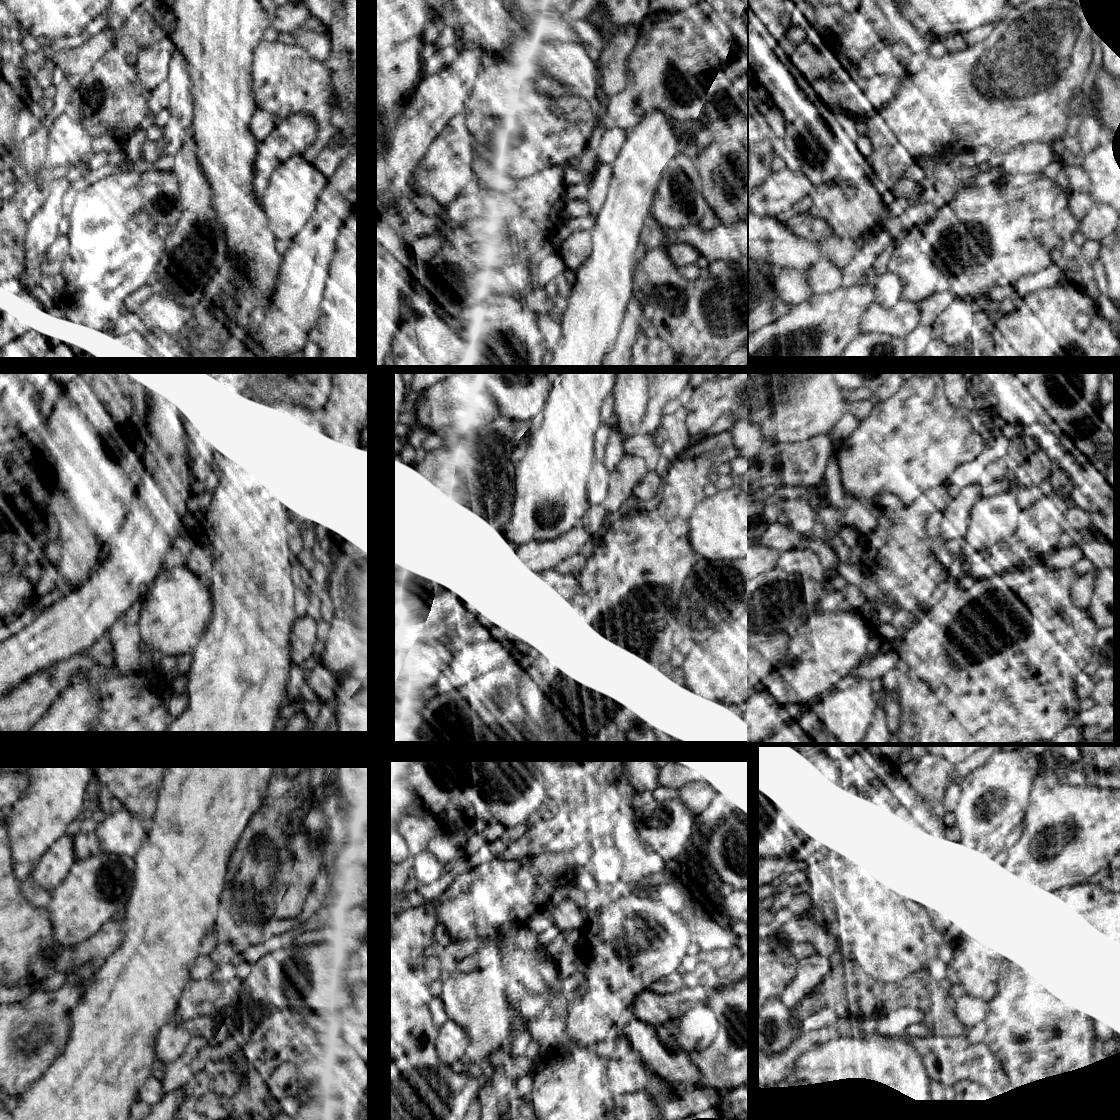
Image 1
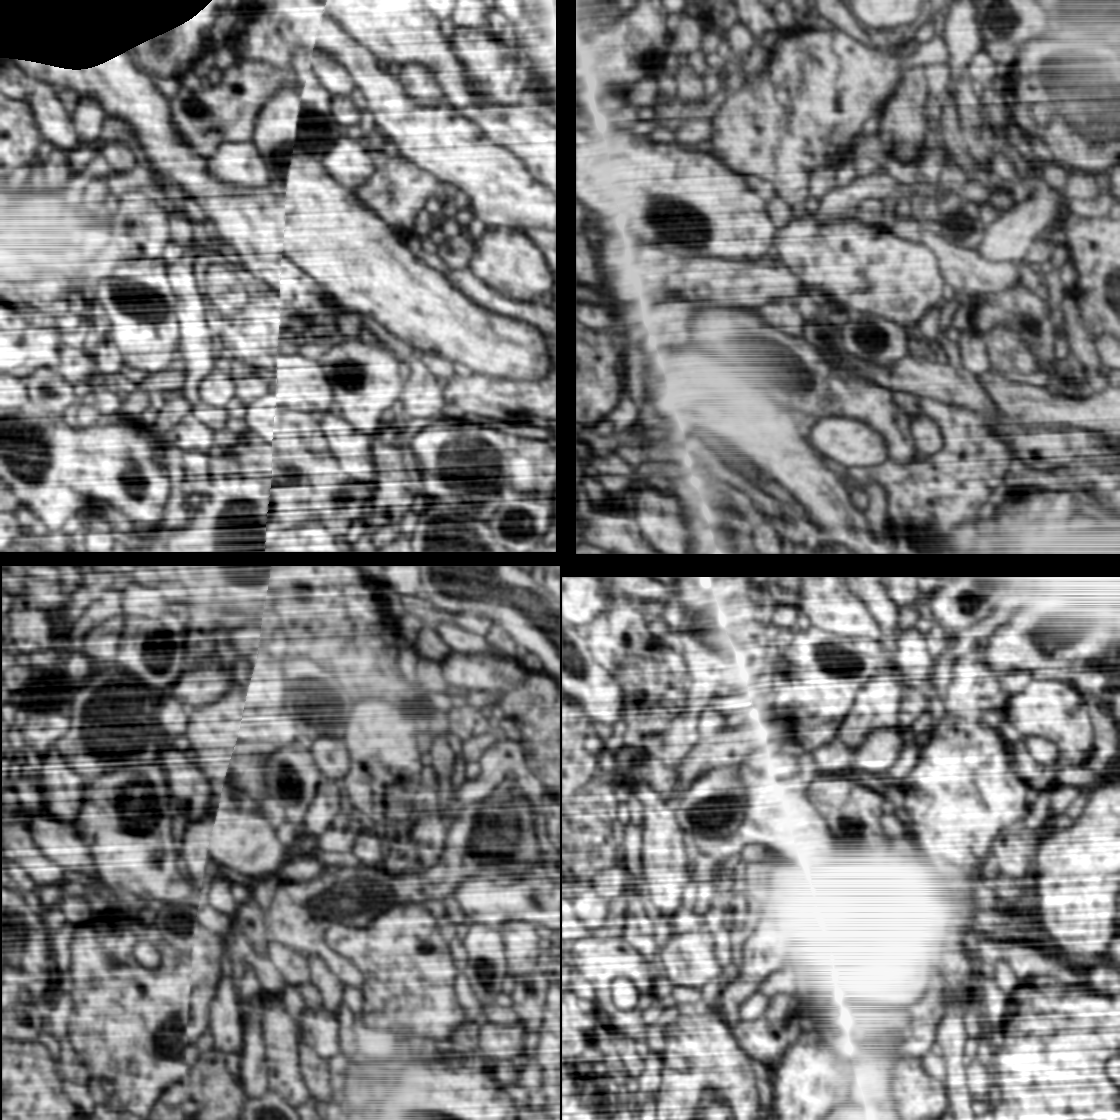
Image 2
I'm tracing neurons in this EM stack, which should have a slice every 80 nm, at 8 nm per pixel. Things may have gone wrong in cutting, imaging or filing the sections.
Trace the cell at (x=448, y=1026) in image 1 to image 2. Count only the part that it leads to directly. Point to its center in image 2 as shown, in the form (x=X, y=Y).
(x=7, y=391)

